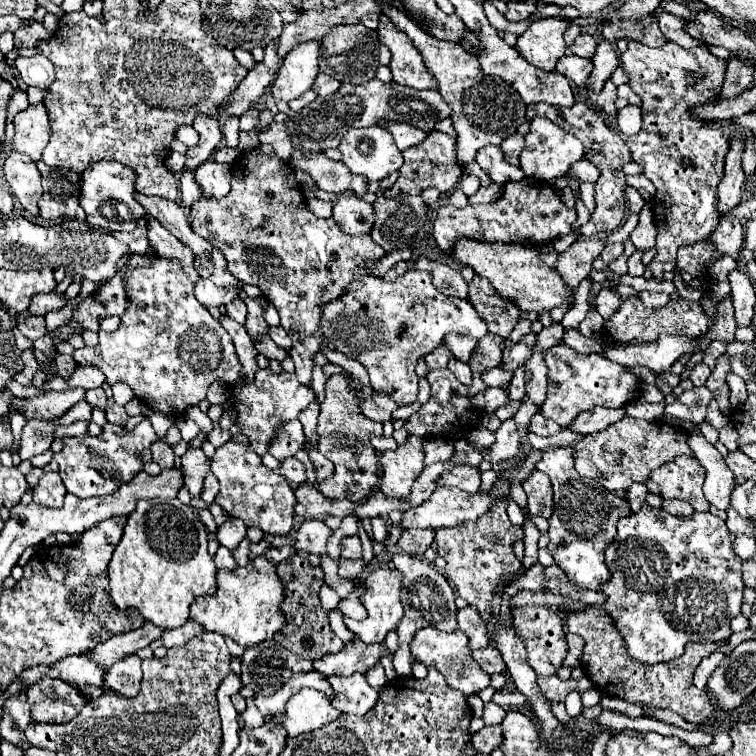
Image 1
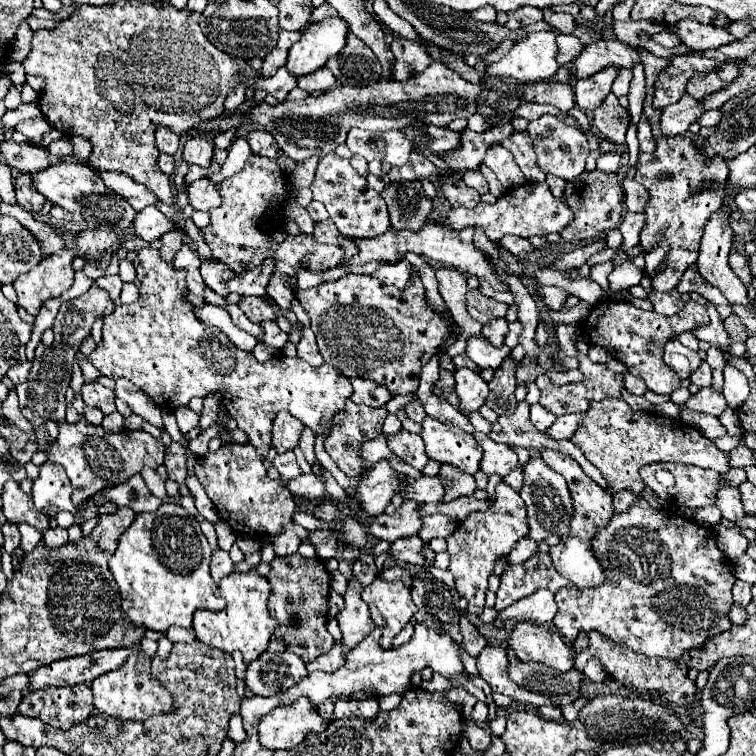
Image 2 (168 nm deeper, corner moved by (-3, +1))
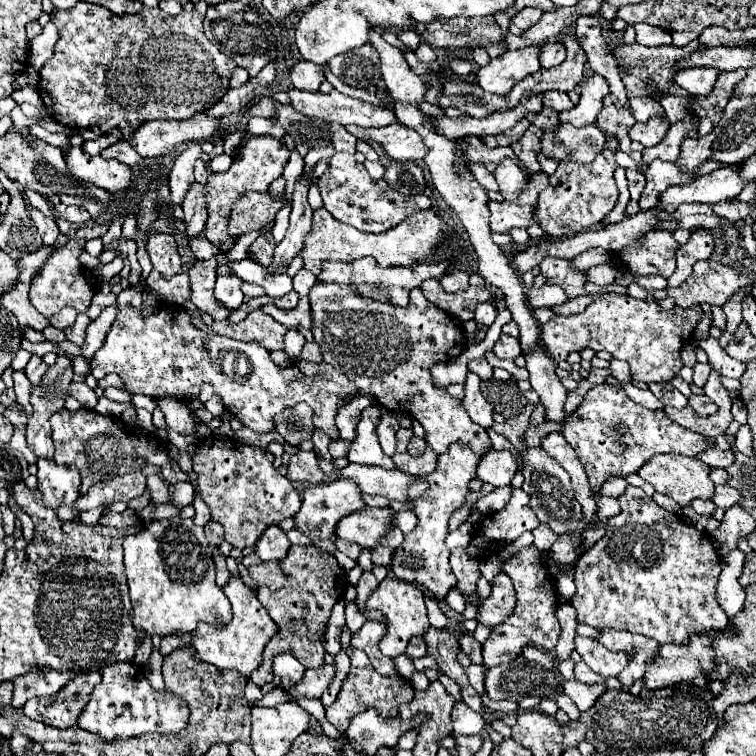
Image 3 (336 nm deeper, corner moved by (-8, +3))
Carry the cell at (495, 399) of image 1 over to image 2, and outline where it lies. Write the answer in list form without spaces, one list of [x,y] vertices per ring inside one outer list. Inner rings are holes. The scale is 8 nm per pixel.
[[[459,368],[455,372],[455,392],[459,396],[459,412],[463,416],[471,416],[485,404],[489,386],[477,372],[469,368]]]

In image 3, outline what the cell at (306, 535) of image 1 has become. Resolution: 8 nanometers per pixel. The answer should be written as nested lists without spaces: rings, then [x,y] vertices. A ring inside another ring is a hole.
[[[270,526],[256,542],[256,554],[262,560],[282,560],[288,554],[290,540],[280,526]]]

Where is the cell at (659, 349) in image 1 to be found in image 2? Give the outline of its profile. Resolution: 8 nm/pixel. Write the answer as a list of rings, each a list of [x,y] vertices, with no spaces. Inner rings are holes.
[[[708,301],[707,312],[710,316],[710,322],[703,328],[697,328],[693,334],[697,336],[697,340],[705,340],[709,344],[715,344],[717,348],[723,348],[723,352],[727,352],[729,356],[729,350],[731,350],[731,340],[723,328],[723,322],[719,320],[719,312],[715,310],[715,304]]]

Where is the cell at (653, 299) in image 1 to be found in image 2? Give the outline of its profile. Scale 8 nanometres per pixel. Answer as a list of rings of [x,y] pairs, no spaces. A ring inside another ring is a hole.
[[[651,290],[649,300],[653,302],[655,312],[665,314],[665,316],[673,316],[673,314],[677,314],[681,310],[681,300],[679,300],[677,290],[671,290],[671,292],[665,292],[665,294]]]

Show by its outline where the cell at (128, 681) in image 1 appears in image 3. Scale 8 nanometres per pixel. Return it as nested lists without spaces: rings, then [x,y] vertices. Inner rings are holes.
[[[116,662],[112,666],[106,666],[102,670],[102,682],[92,690],[90,694],[90,702],[84,708],[84,712],[80,714],[80,728],[100,734],[106,740],[120,740],[120,738],[132,738],[132,736],[140,736],[146,732],[180,732],[190,718],[190,708],[186,704],[186,700],[182,700],[178,694],[174,694],[172,690],[154,690],[150,680],[144,676],[144,670],[132,662]]]

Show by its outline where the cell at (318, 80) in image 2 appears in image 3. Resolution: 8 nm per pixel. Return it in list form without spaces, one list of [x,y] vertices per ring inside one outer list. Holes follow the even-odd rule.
[[[300,60],[294,70],[290,68],[290,80],[296,88],[302,88],[302,90],[318,90],[320,84],[326,80],[324,78],[324,66],[318,66],[314,62],[304,62]]]

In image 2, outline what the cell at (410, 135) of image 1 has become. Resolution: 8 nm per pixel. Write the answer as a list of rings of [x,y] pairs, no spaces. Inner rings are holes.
[[[427,126],[427,132],[433,136],[431,150],[435,150],[437,154],[455,150],[459,146],[459,132],[453,132],[449,128],[435,128],[435,126]]]

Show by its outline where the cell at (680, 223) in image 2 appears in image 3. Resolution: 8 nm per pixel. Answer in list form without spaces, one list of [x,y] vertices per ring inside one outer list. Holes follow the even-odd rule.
[[[698,228],[692,232],[690,240],[678,248],[676,252],[676,262],[678,262],[678,272],[674,272],[670,278],[668,278],[668,286],[680,286],[690,270],[692,270],[692,264],[698,262],[698,260],[706,260],[710,258],[710,254],[714,252],[714,236],[712,236],[712,230],[706,230],[706,228]]]

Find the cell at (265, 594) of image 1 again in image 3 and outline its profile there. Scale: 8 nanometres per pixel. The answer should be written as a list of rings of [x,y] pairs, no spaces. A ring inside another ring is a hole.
[[[230,576],[228,584],[222,588],[228,600],[232,602],[232,620],[226,626],[210,626],[206,622],[200,622],[196,630],[192,632],[192,646],[196,648],[196,658],[202,662],[214,664],[220,670],[238,670],[244,676],[250,676],[262,660],[262,650],[266,642],[278,632],[276,622],[268,616],[266,608],[260,604],[256,590],[248,588],[240,576]]]

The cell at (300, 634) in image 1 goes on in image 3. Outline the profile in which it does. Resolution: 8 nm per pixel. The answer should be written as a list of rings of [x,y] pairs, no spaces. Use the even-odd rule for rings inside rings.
[[[290,546],[288,554],[280,562],[262,562],[258,566],[250,566],[248,574],[256,582],[258,598],[262,606],[268,610],[270,618],[278,624],[278,634],[266,644],[262,654],[262,664],[250,678],[264,686],[272,680],[272,662],[278,654],[290,652],[294,654],[306,668],[324,666],[324,634],[328,628],[332,606],[342,598],[342,592],[348,584],[346,572],[338,566],[332,552],[324,552],[322,548],[310,546]]]

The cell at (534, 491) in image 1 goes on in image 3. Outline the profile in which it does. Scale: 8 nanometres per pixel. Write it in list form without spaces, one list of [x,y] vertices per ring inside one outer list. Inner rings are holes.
[[[528,448],[524,452],[524,492],[530,496],[530,508],[538,516],[540,522],[548,524],[556,534],[566,534],[566,532],[588,532],[592,526],[582,522],[582,508],[580,502],[574,496],[574,490],[570,486],[570,476],[568,472],[558,466],[556,460],[552,460],[542,448]]]

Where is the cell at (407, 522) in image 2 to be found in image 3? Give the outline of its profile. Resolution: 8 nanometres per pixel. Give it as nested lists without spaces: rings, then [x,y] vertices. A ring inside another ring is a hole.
[[[364,508],[362,514],[348,514],[340,520],[336,534],[344,540],[356,542],[362,548],[374,548],[396,530],[396,514],[390,508]]]

